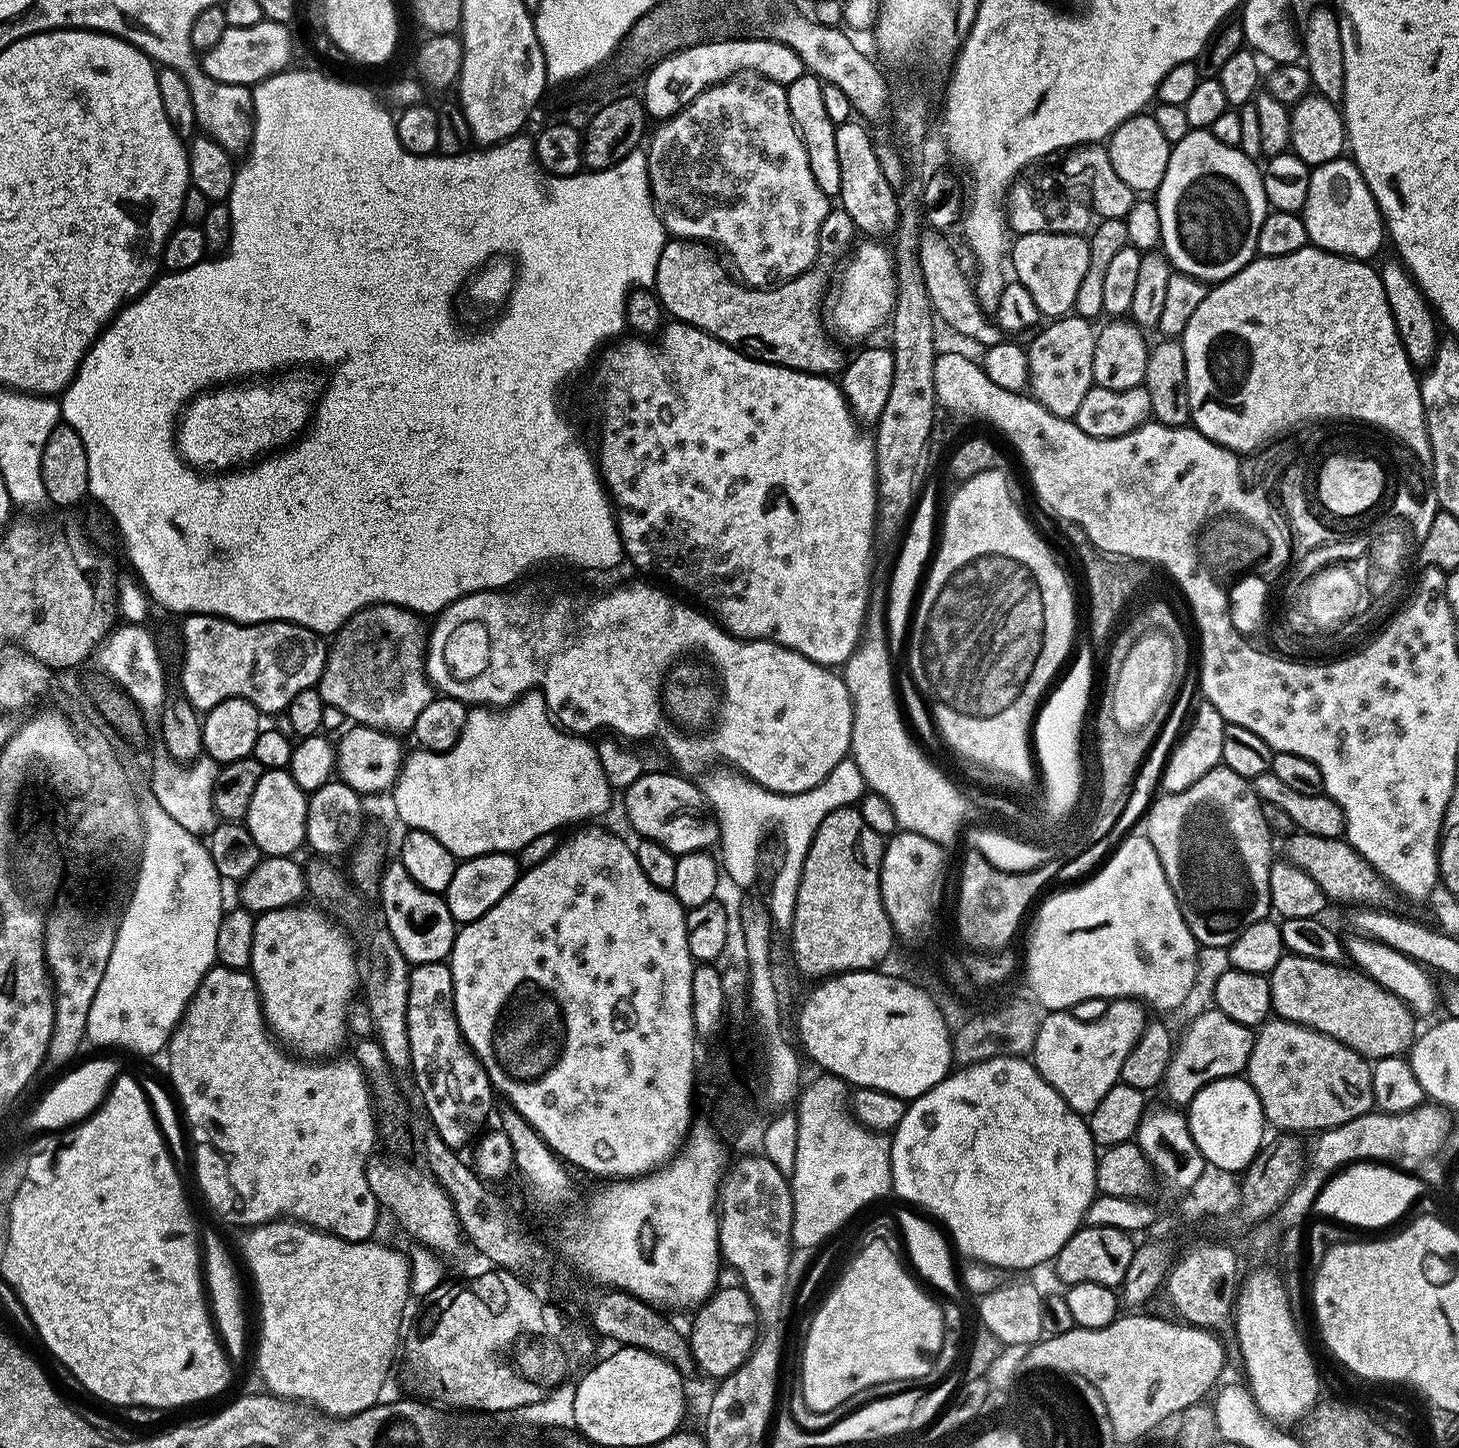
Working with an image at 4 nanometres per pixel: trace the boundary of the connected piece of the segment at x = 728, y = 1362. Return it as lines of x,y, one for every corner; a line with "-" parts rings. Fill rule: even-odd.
743,1287
728,1288
719,1291
716,1296
709,1301
709,1304
701,1309
700,1318
696,1322
696,1329
692,1332
692,1352
696,1355
696,1360
700,1363
700,1368
708,1376
718,1376
717,1378
735,1377
741,1367
756,1349
756,1345
761,1340
762,1321
758,1315
757,1308
752,1304
751,1298

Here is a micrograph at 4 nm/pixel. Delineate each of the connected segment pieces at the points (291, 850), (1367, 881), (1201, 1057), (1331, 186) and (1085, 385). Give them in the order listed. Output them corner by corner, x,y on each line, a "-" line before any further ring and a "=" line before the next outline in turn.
268,770
258,782
246,817
246,829
251,843
264,851
265,857
295,857
300,847
307,845
309,793
294,782
291,771
=
1296,834
1288,844
1288,856
1292,867
1300,868
1313,879
1329,901
1337,900
1340,904
1388,910
1393,907
1392,903
1398,900
1397,893
1391,885
1379,876
1344,838
1327,840
1317,836
=
1232,968
1230,971
1218,976
1214,985
1214,1004
1220,1008
1220,1012
1215,1010
1207,1010
1195,1017
1191,1021
1192,1025
1184,1032
1184,1037
1179,1037
1178,1043
1175,1045
1171,1063
1168,1066
1168,1075
1166,1077
1166,1089
1177,1100
1181,1106
1187,1105
1191,1097
1195,1096
1205,1084
1212,1084
1216,1080
1226,1080
1230,1076
1240,1076
1245,1071
1248,1063
1248,1054
1250,1045
1254,1039
1253,1029
1248,1029
1246,1025
1259,1027
1268,1017
1270,1012
1256,1012
1256,1008
1252,1008
1252,996
1248,996
1248,1004
1244,1004
1244,1008
1240,1008
1240,1000
1236,1000
1236,980
1240,980
1241,969
=
1341,158
1329,164
1323,164
1321,168
1311,169
1309,196
1306,198
1302,215
1309,241
1315,247
1335,256
1346,256
1350,260
1372,262
1379,254
1380,247
1386,244
1386,229
1384,219
1380,214
1380,207
1376,205
1376,199
1370,194
1370,188
1366,186
1362,174
1351,159
=
1075,314
1047,326
1049,328
1033,342
1032,348
1027,349
1030,392
1050,414
1060,419
1072,420
1096,382
1094,358
1098,341
1096,332
1092,329
1095,327

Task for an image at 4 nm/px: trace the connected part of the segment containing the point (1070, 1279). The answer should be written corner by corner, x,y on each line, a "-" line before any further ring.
1085,1226
1077,1232
1076,1236
1070,1240
1067,1246
1056,1255
1054,1263
1040,1264
1038,1267
1031,1269
1030,1285
1040,1298
1051,1298
1061,1295
1065,1291
1066,1286
1074,1284
1106,1284
1115,1285
1115,1280
1119,1281
1122,1276
1122,1268
1120,1272
1120,1260
1116,1256
1120,1256
1124,1252
1130,1240
1129,1233
1120,1232
1117,1228
1093,1228

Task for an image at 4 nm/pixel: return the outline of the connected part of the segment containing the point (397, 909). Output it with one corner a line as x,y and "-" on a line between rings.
393,860
383,867
378,882
379,892
384,912
383,923
410,965
442,964
451,957
456,945
458,925
443,895
420,888
411,878
405,864
399,860

